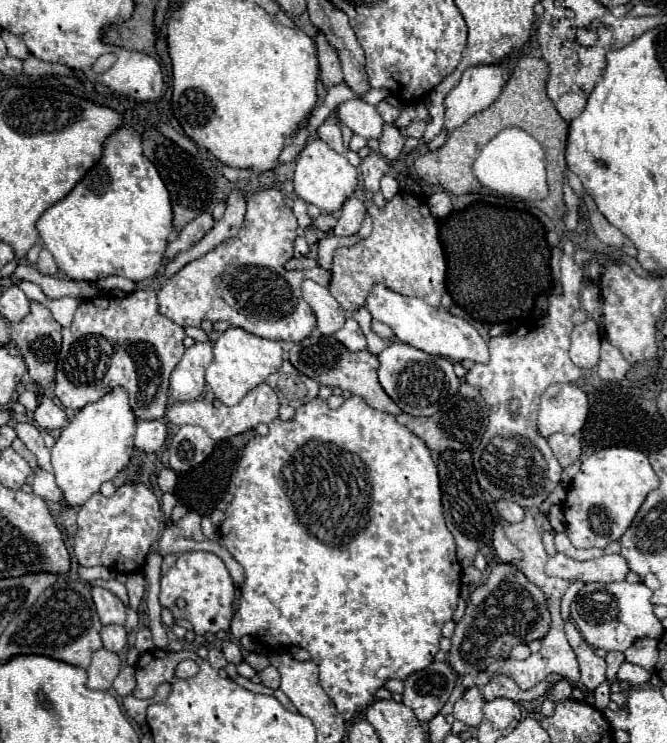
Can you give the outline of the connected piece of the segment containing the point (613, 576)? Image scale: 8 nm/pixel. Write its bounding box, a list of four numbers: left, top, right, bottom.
[546,553,628,583]

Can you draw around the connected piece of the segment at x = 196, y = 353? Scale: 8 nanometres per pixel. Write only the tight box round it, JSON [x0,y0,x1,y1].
[170,343,212,401]

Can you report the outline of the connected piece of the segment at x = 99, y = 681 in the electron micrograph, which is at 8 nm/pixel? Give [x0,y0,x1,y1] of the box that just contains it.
[86,649,120,689]

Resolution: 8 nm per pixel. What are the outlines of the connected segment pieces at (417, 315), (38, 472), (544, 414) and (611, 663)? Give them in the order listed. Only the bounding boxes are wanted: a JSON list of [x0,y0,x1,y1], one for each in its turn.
[[366,283,488,363],[32,467,62,503],[538,383,588,437],[606,651,624,681]]

